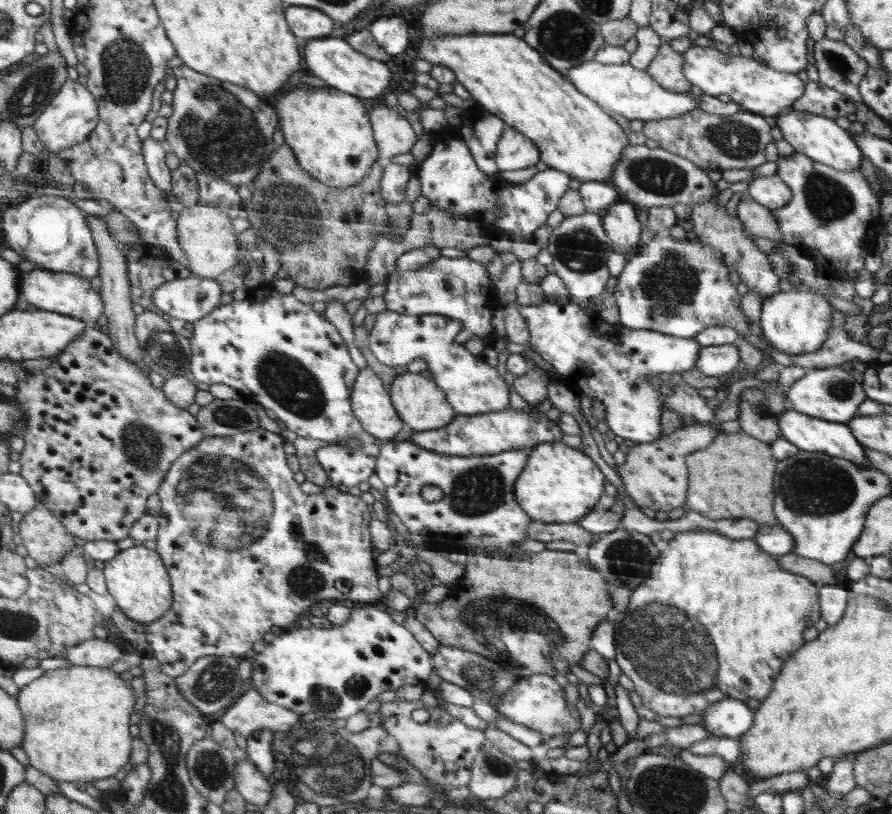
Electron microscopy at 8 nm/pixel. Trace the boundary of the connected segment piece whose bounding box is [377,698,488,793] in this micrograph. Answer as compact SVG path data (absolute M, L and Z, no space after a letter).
M395 699L393 702L382 703L381 722L377 725L386 729L394 740L398 741L400 756L417 768L422 775L432 779L440 789L452 793L458 787L467 787L470 776L473 774L475 757L486 744L485 732L482 729L466 726L444 708L427 708L430 717L428 721L420 724L412 719L414 710L424 709L423 702L419 700L406 701Z

